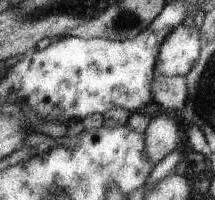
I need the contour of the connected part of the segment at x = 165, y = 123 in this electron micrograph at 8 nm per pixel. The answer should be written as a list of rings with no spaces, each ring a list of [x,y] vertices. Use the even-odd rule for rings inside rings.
[[[162,115],[152,118],[144,132],[146,137],[146,155],[156,165],[167,156],[169,152],[177,149],[181,142],[179,124],[173,118]]]

